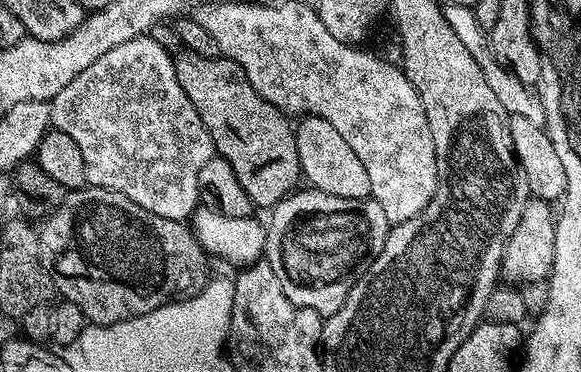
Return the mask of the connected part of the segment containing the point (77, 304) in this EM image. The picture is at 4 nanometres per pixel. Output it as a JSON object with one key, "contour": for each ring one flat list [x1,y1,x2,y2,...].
{"contour":[[84,186,68,191,67,196,61,202,61,206,57,206,57,210,51,213,50,216,43,217,37,231,39,234,39,257,43,263,43,269,47,271,47,275,51,278,54,291,58,295,60,292,68,300,66,303,70,307,82,310,84,321,90,322,92,325,116,324,122,320,132,320,141,314,149,314,161,306,171,303,172,300,182,300,185,296,196,296,206,286,209,279,209,273,207,273,207,263,209,263,207,251,201,246,201,242,197,242,195,233,191,231,184,221,161,218,157,214,137,206,137,202,125,198,125,194,114,192,108,188]]}

